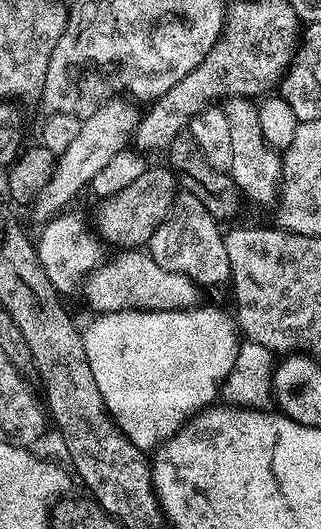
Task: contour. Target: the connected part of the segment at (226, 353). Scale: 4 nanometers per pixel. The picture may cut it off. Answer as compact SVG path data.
M193 306L172 312L131 308L128 312L105 312L95 318L82 332L86 362L90 362L90 374L98 382L98 394L102 394L108 413L134 446L159 449L190 418L215 405L219 392L225 405L237 409L273 407L274 354L249 339L240 348L241 337L231 315Z

